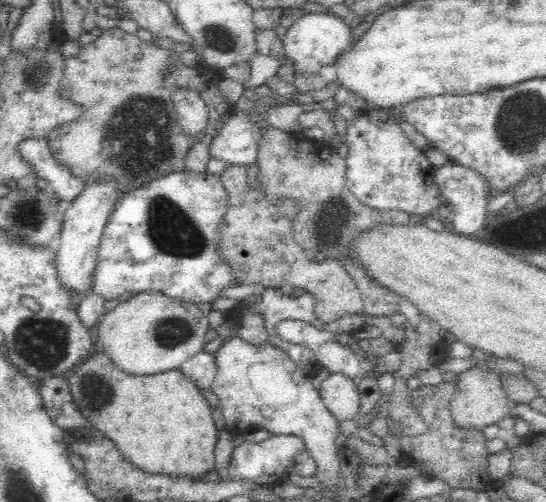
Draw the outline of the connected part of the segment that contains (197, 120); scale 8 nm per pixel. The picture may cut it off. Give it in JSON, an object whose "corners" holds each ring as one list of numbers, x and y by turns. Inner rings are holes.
{"corners":[[180,89,174,93,174,103,178,109,178,123,184,133,196,137,208,129,210,113,208,105,200,97,200,91,196,89]]}

